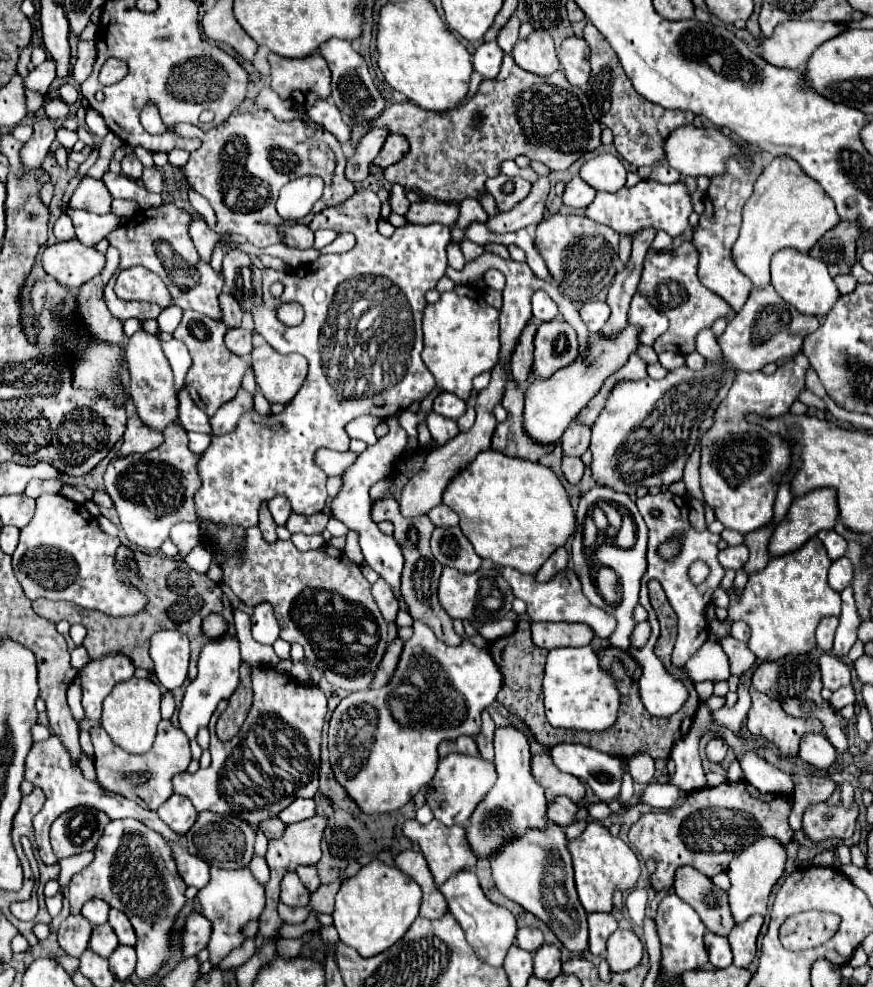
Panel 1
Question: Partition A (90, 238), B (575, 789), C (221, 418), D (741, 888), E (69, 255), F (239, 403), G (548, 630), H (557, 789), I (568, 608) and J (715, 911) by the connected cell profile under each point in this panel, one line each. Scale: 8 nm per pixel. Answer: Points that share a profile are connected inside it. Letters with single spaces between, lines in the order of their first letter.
A
B H
C F
D
E
G
I
J

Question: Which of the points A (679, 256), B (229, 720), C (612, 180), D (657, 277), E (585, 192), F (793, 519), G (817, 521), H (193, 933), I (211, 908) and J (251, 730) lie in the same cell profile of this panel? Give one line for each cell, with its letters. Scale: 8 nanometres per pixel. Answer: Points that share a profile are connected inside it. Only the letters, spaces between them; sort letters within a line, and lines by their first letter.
A D
B
C
E
F G
H
I
J

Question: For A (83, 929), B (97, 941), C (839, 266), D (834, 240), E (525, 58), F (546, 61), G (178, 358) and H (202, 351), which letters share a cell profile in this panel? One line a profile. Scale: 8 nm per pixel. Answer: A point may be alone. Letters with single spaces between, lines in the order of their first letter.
A
B
C D
E F
G
H

